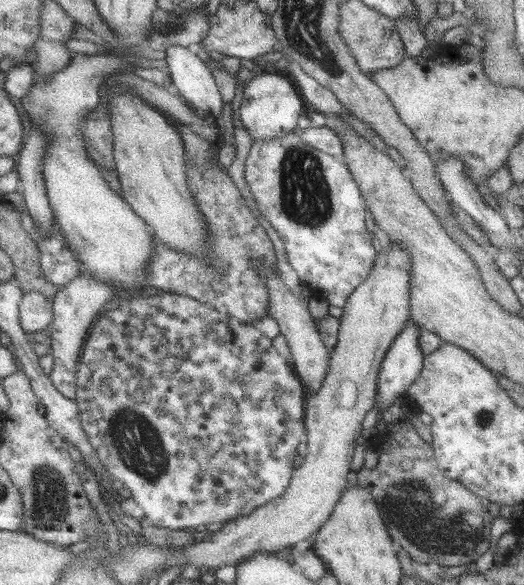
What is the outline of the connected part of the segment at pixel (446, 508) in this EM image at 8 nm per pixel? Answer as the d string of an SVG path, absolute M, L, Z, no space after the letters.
M410 424L392 434L391 446L379 454L377 466L372 470L359 470L356 473L356 482L371 493L378 505L381 520L396 548L403 548L417 564L434 562L441 567L472 565L479 555L493 549L490 542L492 519L487 513L489 501L445 478L437 468L432 446L414 435Z

